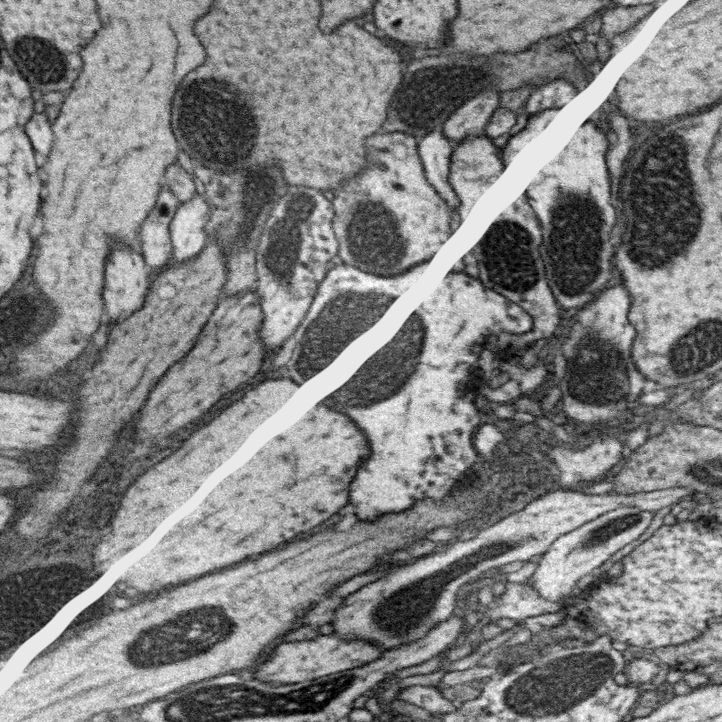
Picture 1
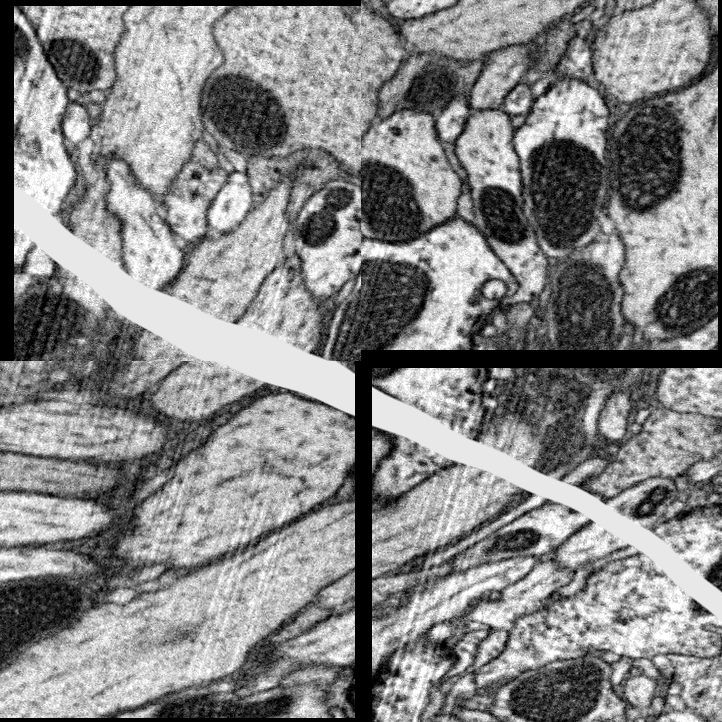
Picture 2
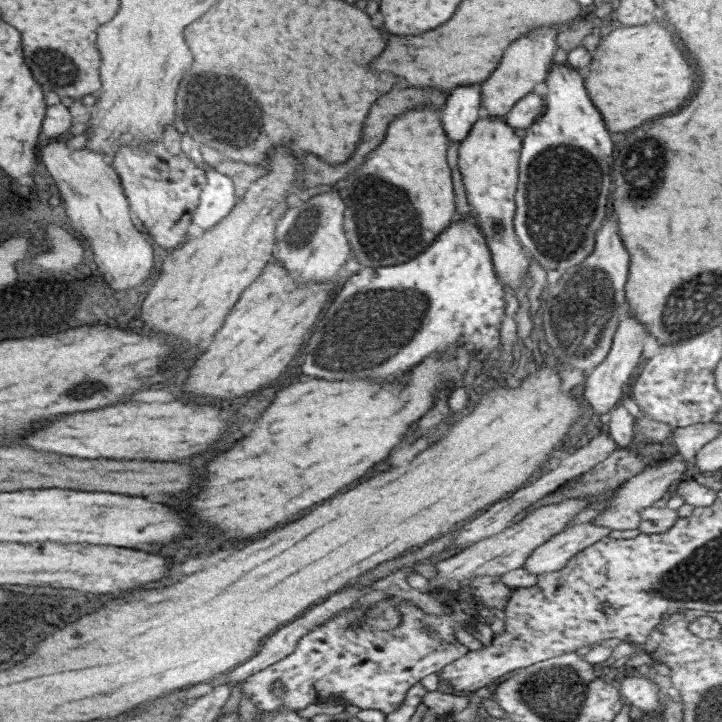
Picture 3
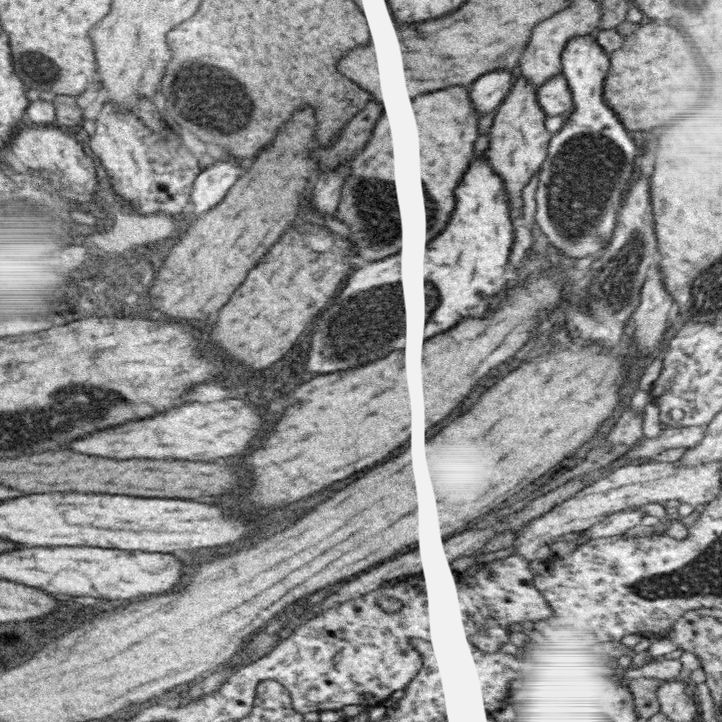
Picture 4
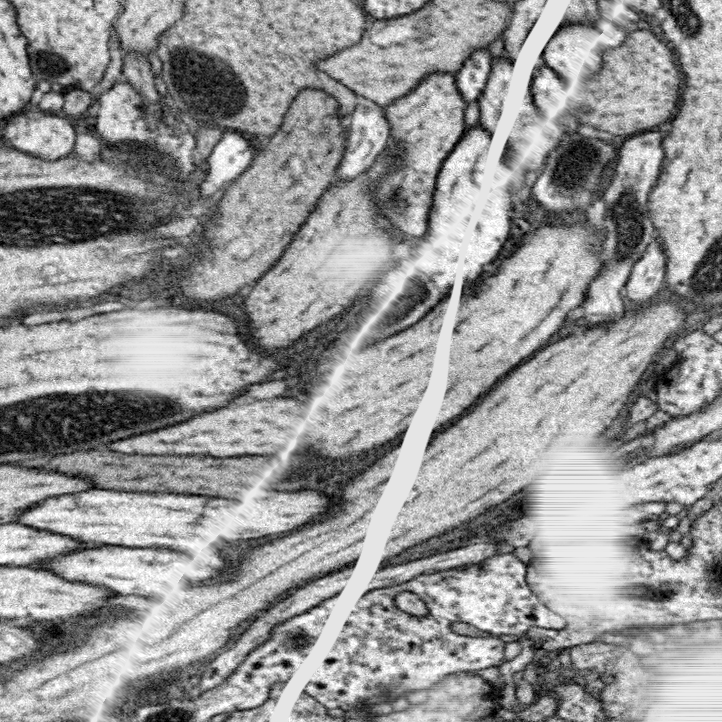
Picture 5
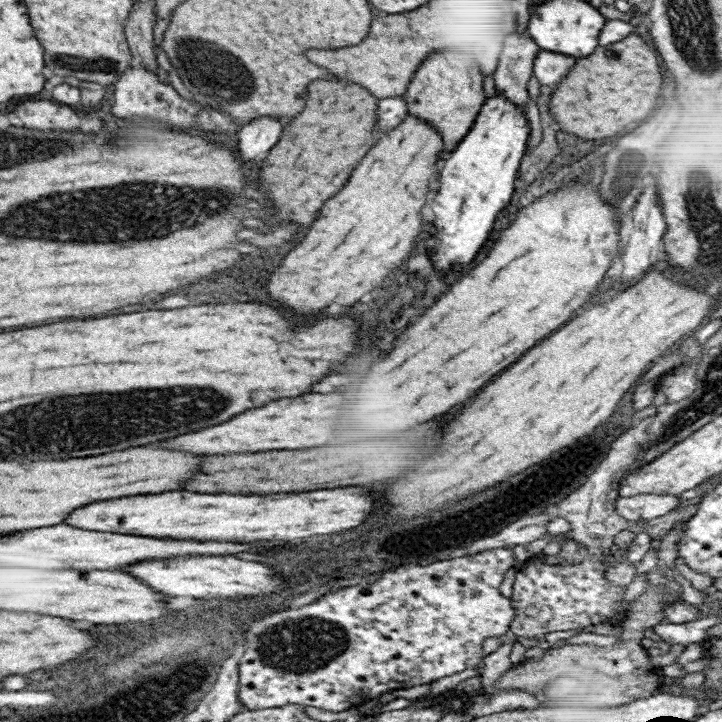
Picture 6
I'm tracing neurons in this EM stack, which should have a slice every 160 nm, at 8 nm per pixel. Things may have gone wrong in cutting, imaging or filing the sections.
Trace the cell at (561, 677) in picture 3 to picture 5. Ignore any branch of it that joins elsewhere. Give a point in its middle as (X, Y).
(573, 705)

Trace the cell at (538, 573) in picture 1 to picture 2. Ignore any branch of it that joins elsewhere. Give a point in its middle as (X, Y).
(636, 508)

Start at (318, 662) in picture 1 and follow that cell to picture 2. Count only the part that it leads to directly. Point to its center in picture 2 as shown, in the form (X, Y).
(340, 641)

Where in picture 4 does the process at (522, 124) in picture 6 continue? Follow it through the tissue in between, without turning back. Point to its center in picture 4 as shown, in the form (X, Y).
(457, 273)

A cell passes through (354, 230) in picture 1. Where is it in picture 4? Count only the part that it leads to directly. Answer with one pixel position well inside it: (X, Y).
(386, 201)

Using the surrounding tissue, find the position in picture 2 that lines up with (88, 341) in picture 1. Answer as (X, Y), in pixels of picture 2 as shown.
(100, 358)

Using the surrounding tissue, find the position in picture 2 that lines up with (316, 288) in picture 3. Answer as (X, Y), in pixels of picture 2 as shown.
(344, 269)

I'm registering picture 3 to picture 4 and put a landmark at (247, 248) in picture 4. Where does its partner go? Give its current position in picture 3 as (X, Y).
(263, 245)

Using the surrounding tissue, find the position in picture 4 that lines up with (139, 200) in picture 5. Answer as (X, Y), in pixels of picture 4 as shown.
(140, 203)

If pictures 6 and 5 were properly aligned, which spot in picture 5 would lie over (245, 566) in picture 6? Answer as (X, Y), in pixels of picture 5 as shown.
(240, 559)

